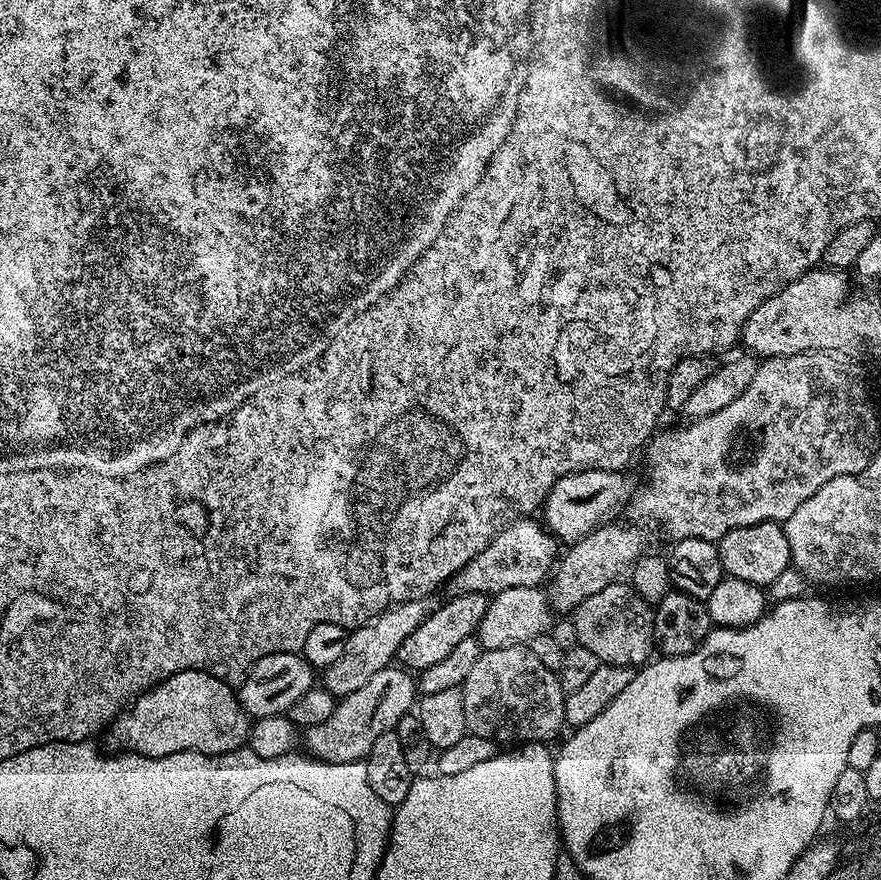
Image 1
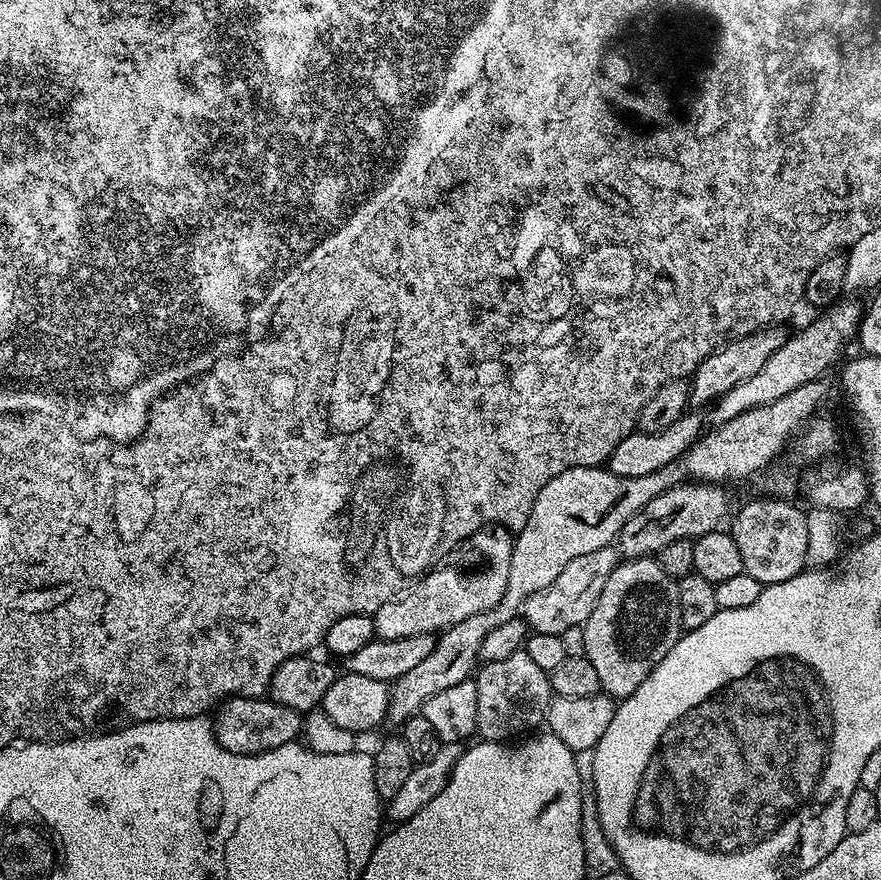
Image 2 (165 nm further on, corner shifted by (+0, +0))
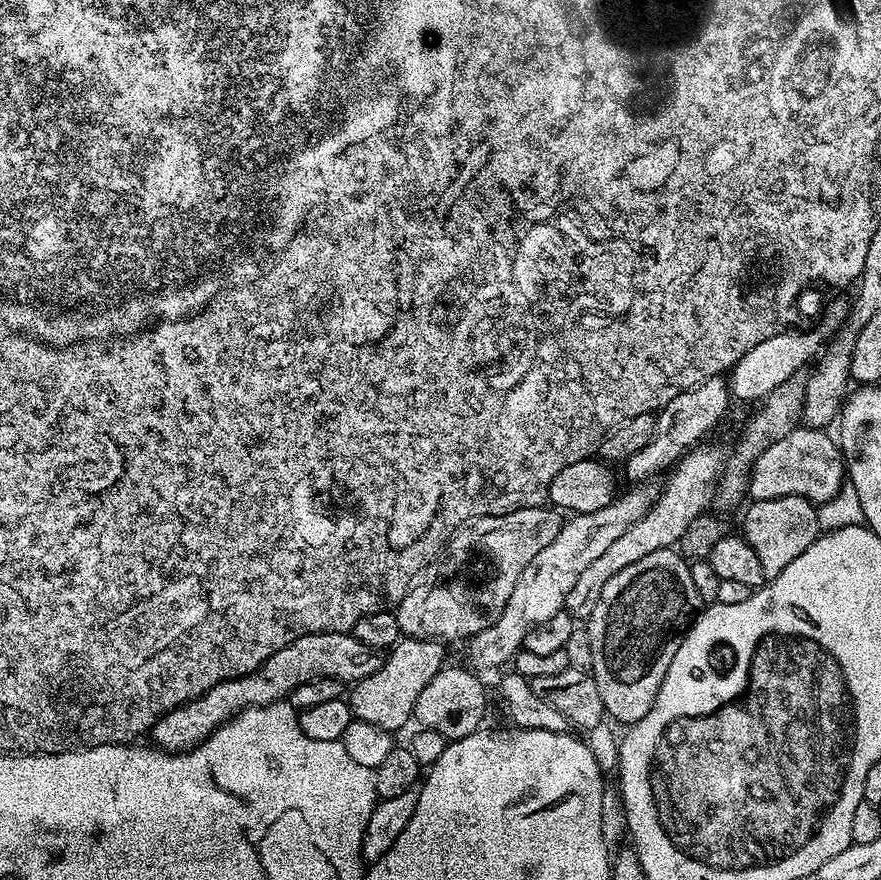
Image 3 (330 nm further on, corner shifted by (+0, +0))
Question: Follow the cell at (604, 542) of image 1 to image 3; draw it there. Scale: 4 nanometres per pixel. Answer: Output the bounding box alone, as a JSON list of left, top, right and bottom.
[715,371,806,509]

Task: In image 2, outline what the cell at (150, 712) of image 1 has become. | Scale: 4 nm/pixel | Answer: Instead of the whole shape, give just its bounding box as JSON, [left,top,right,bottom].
[214,696,304,756]

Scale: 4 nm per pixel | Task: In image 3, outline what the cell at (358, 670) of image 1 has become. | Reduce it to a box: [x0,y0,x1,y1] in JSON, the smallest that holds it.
[395,506,561,642]

